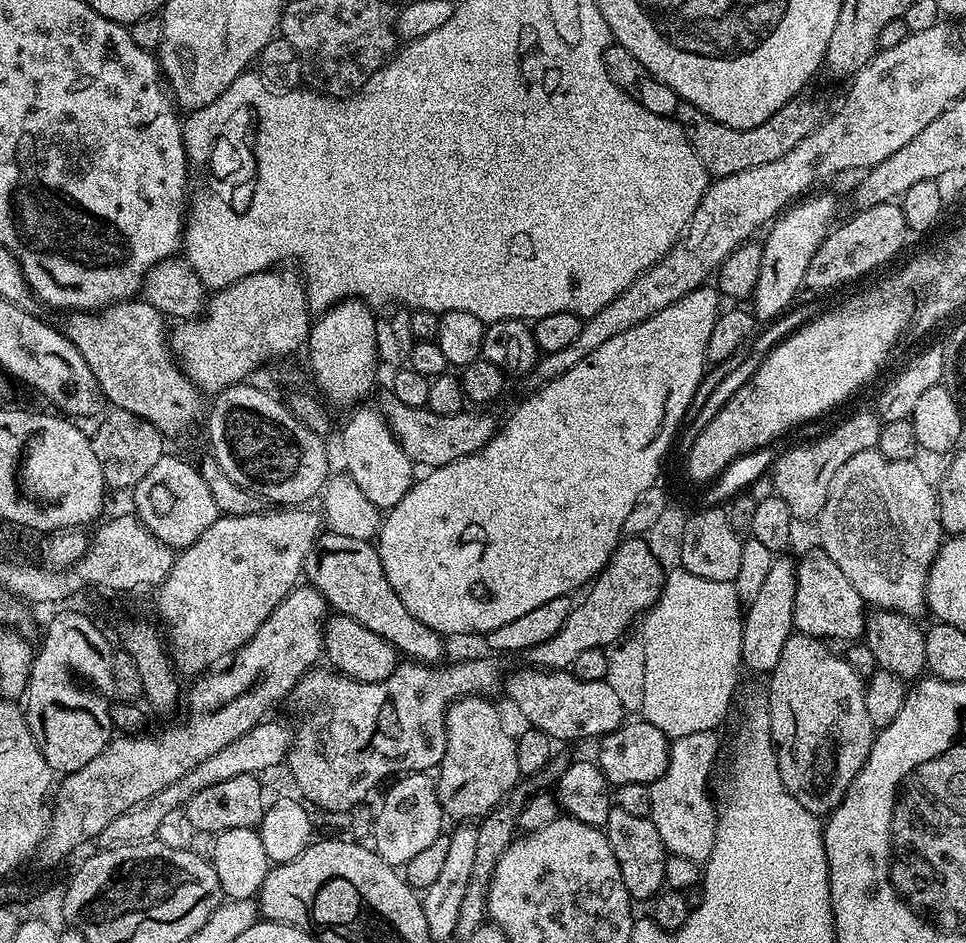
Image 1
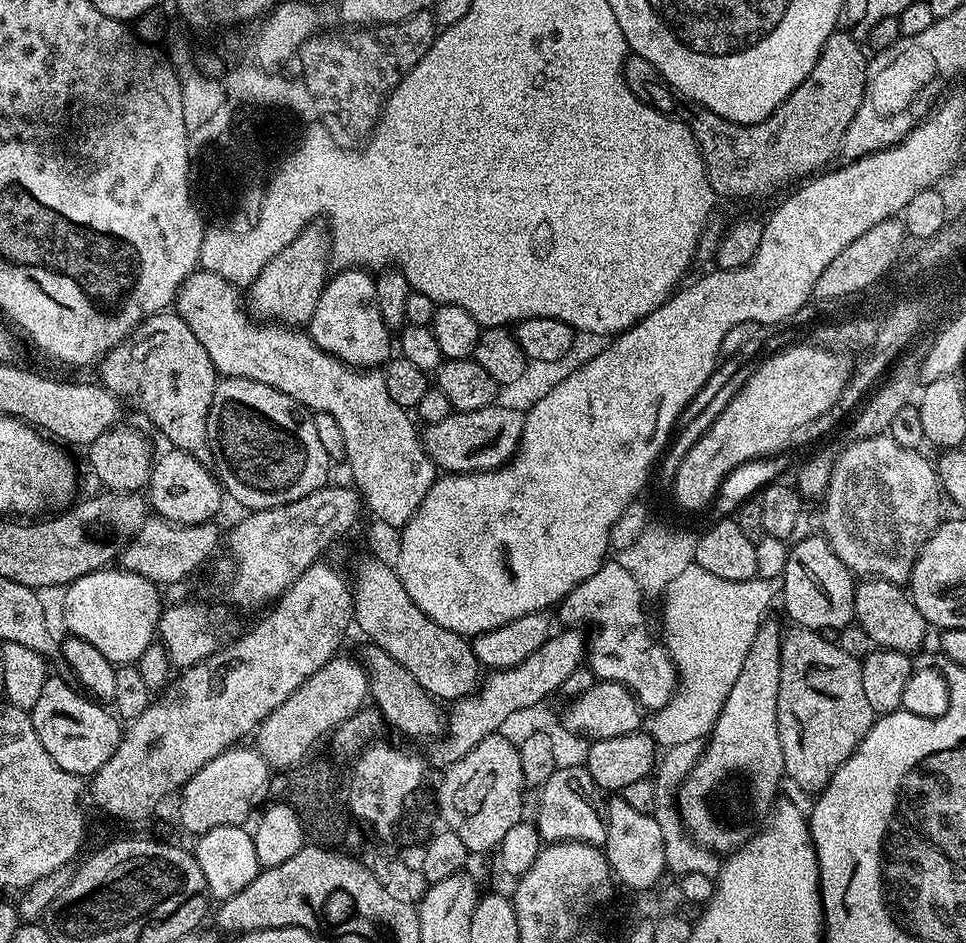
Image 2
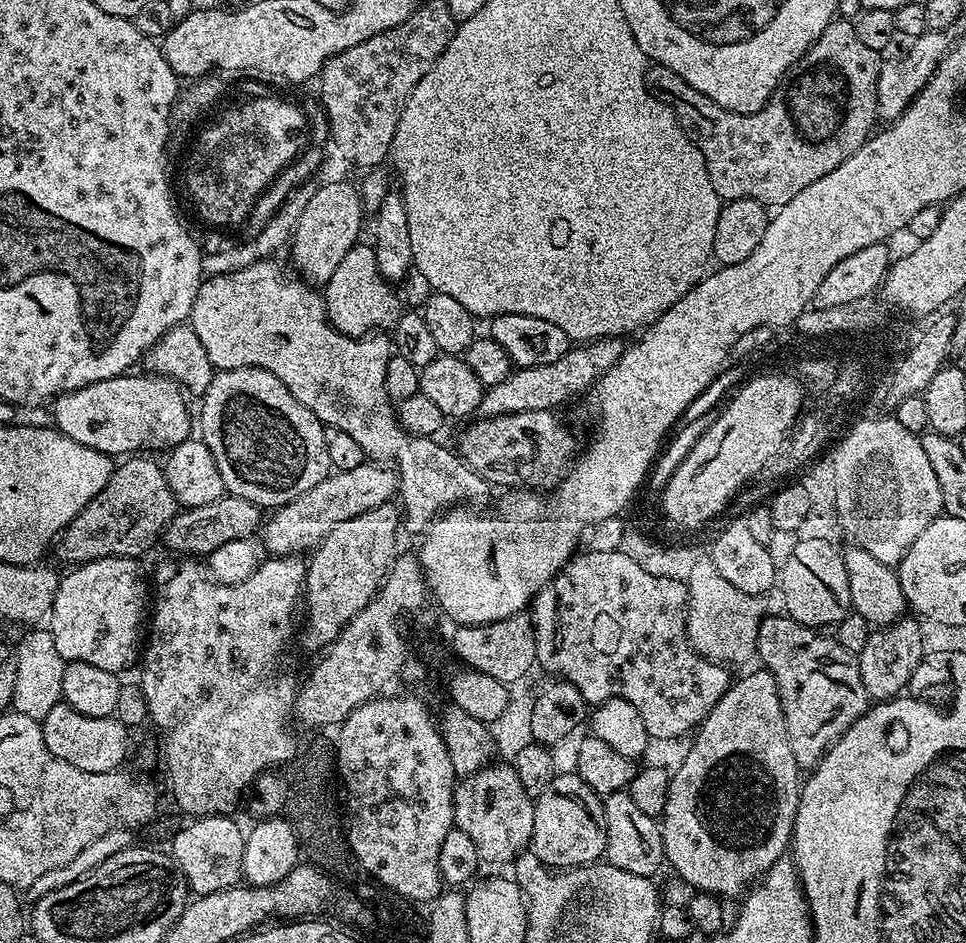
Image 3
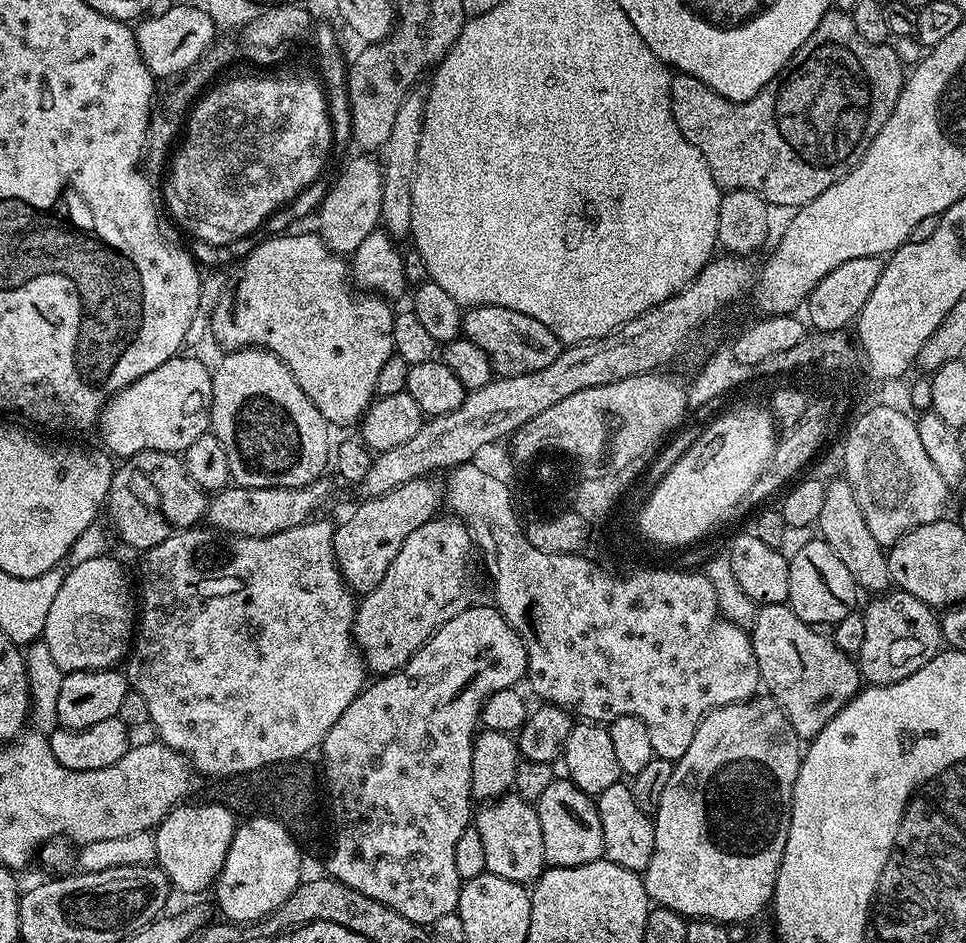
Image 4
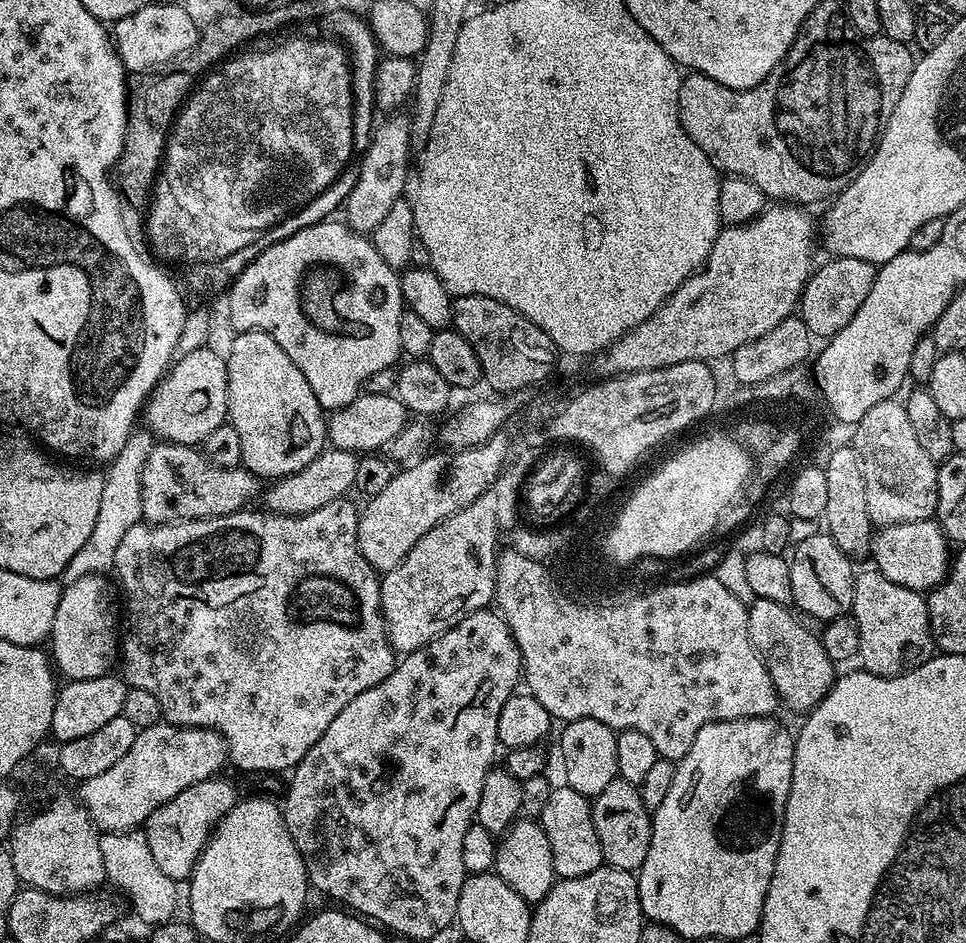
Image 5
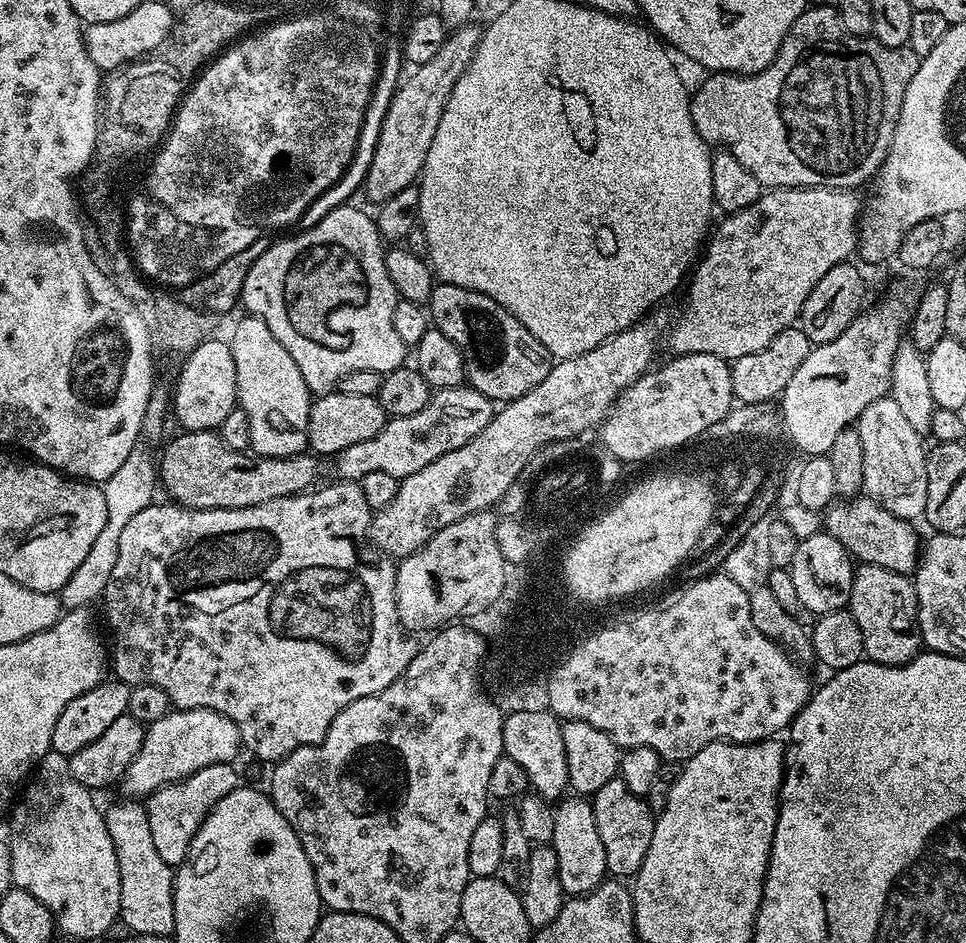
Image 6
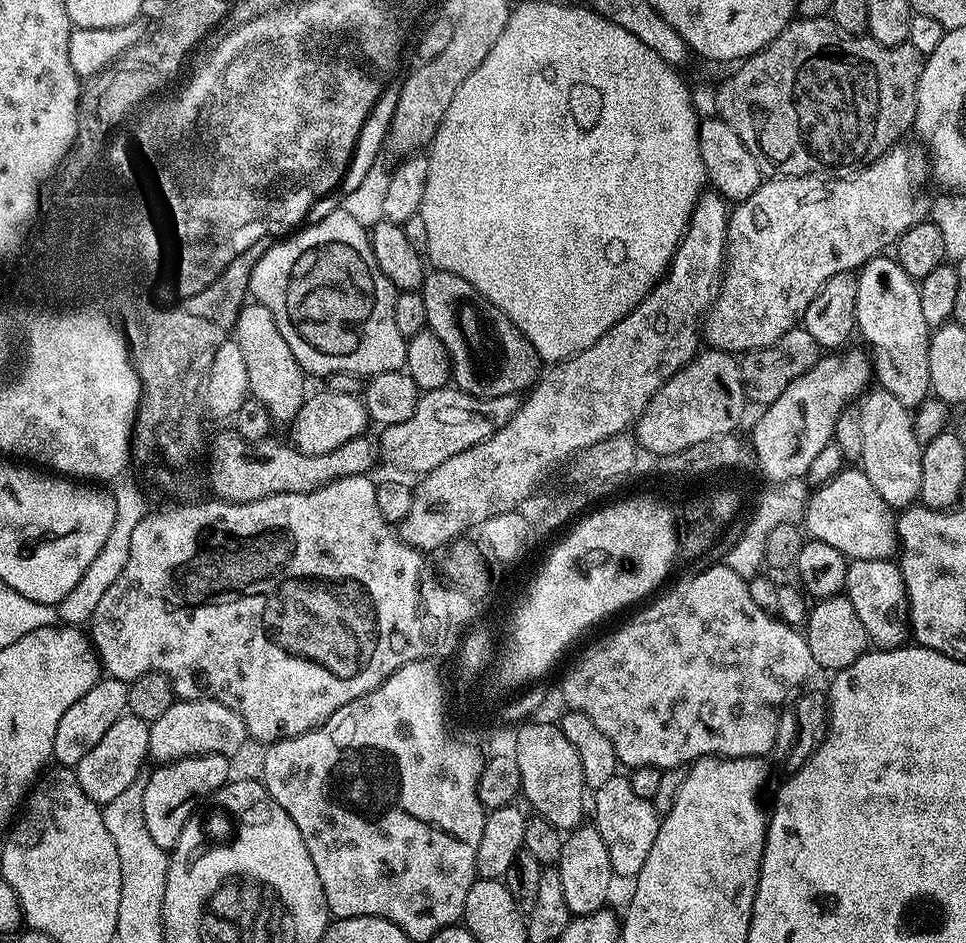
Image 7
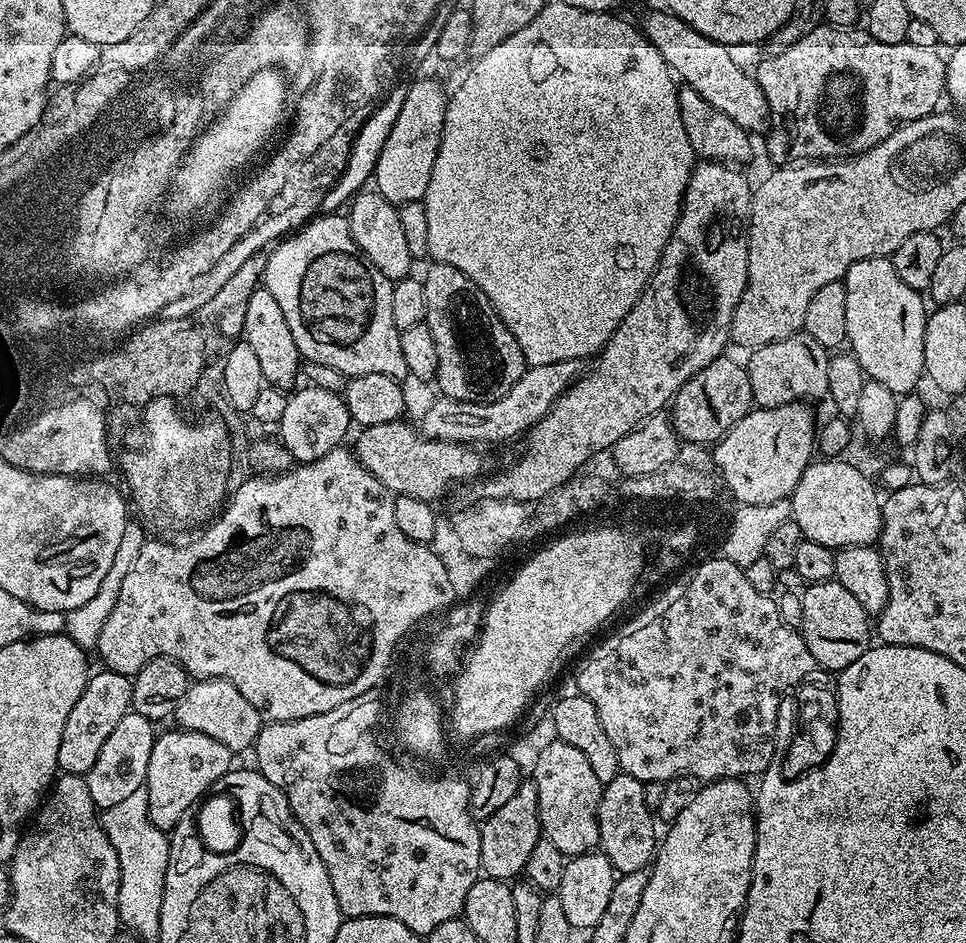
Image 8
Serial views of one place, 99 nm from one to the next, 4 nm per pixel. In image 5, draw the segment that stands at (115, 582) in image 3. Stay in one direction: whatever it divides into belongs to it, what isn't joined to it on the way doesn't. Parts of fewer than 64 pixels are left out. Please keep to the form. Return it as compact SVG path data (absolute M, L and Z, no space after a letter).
M92 575L92 576L86 576L82 578L78 578L76 582L74 582L72 585L65 587L62 592L62 616L63 619L72 620L72 673L70 673L71 679L74 680L85 680L86 678L98 678L99 676L107 676L109 675L110 669L108 668L112 664L112 659L117 659L118 656L118 616L116 620L116 608L112 603L115 602L115 600L118 600L117 593L114 591L112 593L112 588L110 585L108 585L109 577L107 575Z

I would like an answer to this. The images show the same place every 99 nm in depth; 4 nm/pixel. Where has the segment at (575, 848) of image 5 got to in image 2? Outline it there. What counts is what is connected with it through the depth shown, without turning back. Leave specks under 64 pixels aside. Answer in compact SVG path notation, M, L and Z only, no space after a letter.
M557 767L554 774L539 789L540 805L536 808L534 827L541 841L560 844L563 840L602 846L606 842L606 796L590 778L588 769Z

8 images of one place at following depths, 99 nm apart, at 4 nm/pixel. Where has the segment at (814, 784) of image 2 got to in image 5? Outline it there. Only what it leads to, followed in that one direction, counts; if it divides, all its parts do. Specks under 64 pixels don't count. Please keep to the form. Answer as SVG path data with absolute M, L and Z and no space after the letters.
M757 598L747 605L747 609L750 642L764 659L766 670L776 687L777 697L783 703L785 700L799 714L811 712L817 702L831 690L838 676L837 665L826 654L819 635L815 631L812 633L791 607L778 602Z

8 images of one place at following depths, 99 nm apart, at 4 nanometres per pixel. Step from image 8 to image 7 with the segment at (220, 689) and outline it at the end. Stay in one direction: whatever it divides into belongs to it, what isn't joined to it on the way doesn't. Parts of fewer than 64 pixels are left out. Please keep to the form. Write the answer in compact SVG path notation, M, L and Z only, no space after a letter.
M177 699L170 710L162 714L162 718L149 723L148 733L148 751L156 762L171 762L183 756L205 756L210 752L219 752L222 756L232 758L250 740L242 718L230 706L218 700Z

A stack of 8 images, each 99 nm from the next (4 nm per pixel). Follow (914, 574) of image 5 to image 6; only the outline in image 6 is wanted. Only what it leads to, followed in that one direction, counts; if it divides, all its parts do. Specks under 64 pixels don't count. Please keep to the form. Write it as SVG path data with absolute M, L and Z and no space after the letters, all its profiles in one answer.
M867 494L857 495L847 502L833 503L823 513L822 524L830 535L842 542L849 556L860 564L882 566L886 570L908 576L915 573L916 565L920 563L922 540L916 537L912 529L915 527L909 521L890 514L890 510L886 510Z

